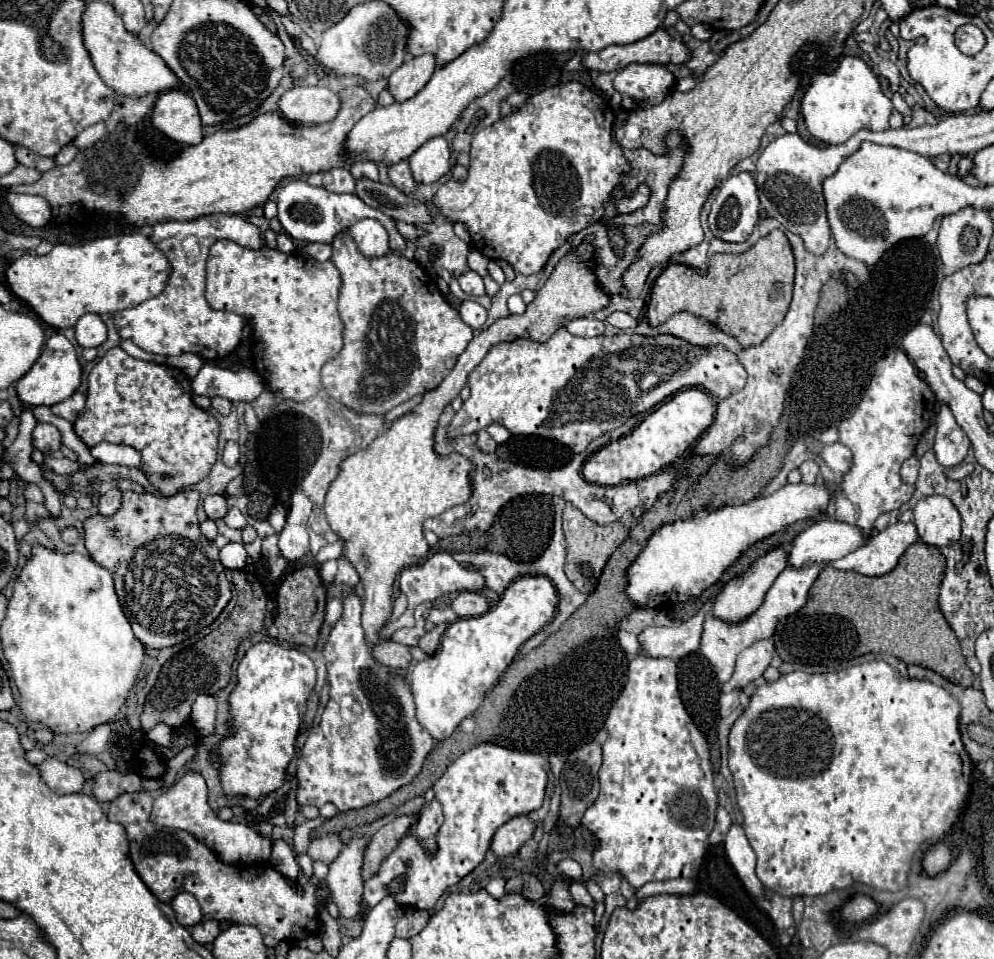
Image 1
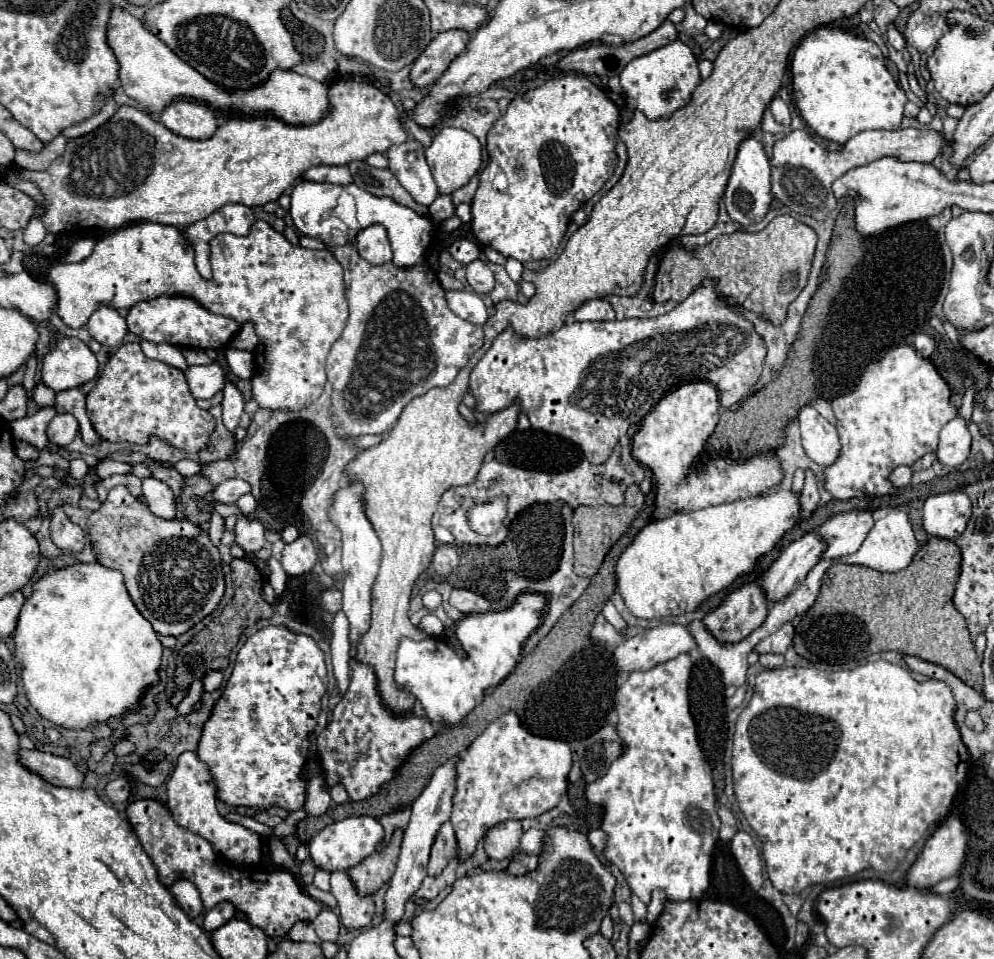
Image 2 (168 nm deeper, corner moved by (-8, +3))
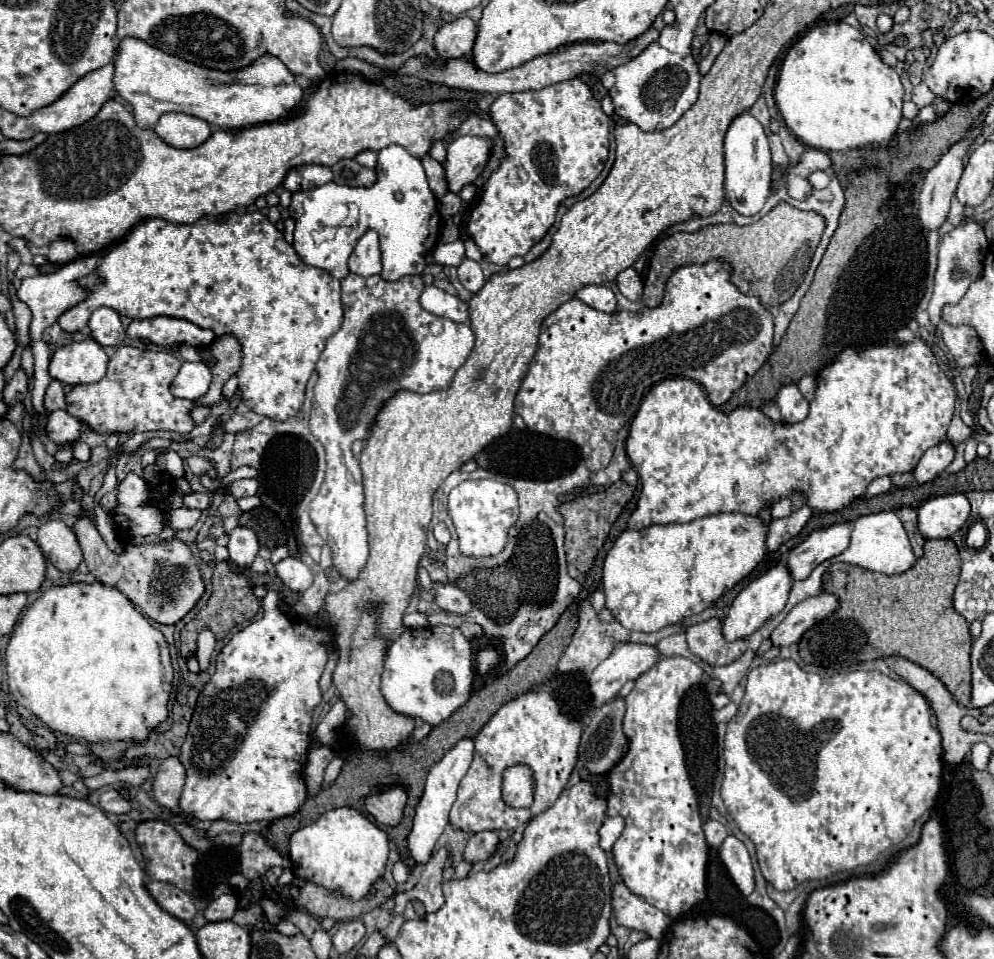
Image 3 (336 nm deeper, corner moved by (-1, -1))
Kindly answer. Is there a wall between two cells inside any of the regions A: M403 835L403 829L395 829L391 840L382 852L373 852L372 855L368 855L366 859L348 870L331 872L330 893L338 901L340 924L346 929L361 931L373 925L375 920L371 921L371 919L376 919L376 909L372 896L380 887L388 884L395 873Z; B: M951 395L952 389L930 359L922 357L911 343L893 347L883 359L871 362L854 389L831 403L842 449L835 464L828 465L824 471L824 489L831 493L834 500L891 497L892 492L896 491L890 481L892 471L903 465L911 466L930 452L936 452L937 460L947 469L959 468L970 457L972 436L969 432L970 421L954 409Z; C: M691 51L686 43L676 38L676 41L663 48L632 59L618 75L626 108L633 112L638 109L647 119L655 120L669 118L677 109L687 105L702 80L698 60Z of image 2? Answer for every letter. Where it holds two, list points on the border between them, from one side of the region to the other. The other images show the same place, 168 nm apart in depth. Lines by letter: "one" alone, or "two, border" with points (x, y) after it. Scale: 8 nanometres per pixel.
A: two, border (348, 870), (348, 875), (356, 889), (360, 893), (371, 896)
B: two, border (957, 413), (940, 429), (936, 451)
C: one

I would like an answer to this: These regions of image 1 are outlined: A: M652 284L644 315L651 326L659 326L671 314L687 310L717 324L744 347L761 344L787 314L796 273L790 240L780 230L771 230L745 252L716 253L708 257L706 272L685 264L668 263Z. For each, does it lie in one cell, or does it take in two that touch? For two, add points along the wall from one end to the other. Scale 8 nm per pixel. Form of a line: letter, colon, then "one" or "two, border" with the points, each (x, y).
A: one

